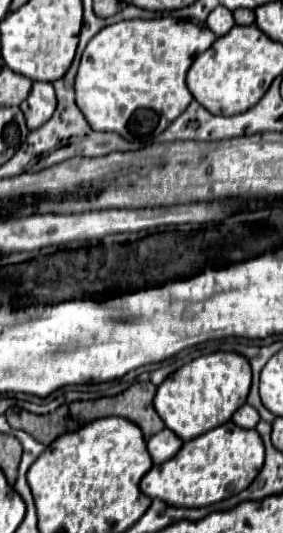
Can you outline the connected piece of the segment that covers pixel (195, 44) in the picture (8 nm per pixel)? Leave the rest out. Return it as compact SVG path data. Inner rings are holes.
M133 19L133 21L121 21L115 25L109 25L107 29L101 29L85 47L79 71L75 77L75 101L81 113L85 115L87 123L95 131L113 131L119 133L125 139L135 137L157 137L163 133L193 101L193 95L189 93L185 85L185 75L197 55L207 51L215 41L215 35L211 29L207 29L201 21L183 21L183 19ZM141 111L145 115L145 129L135 127L135 131L129 129L131 117Z

